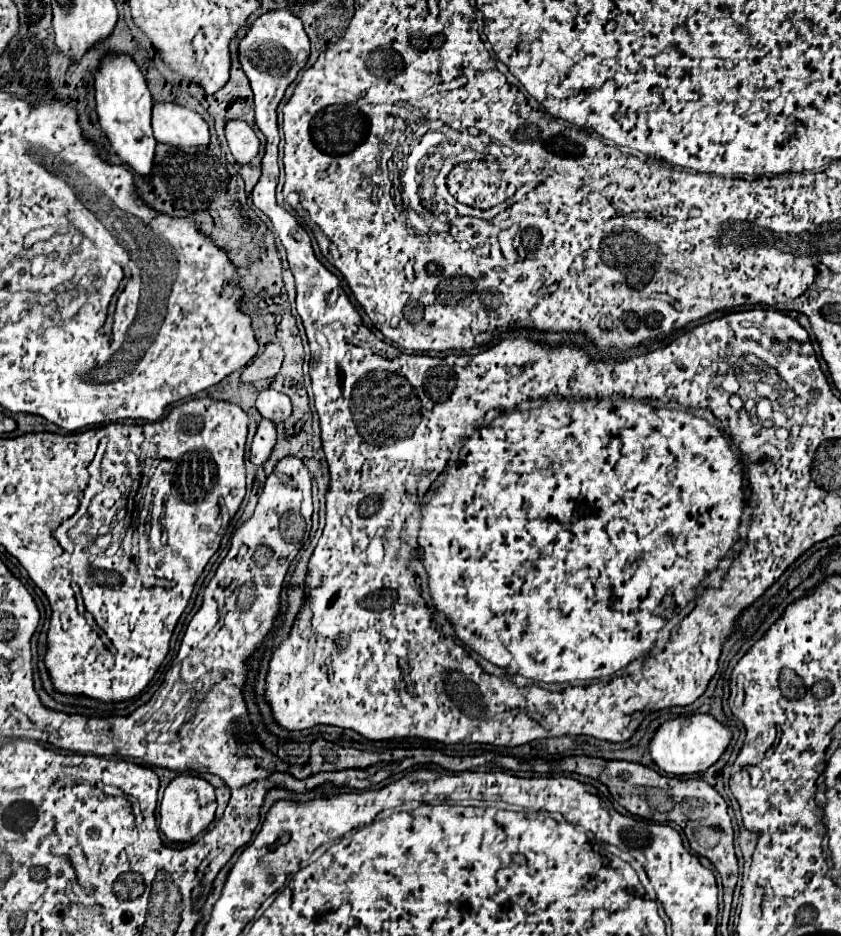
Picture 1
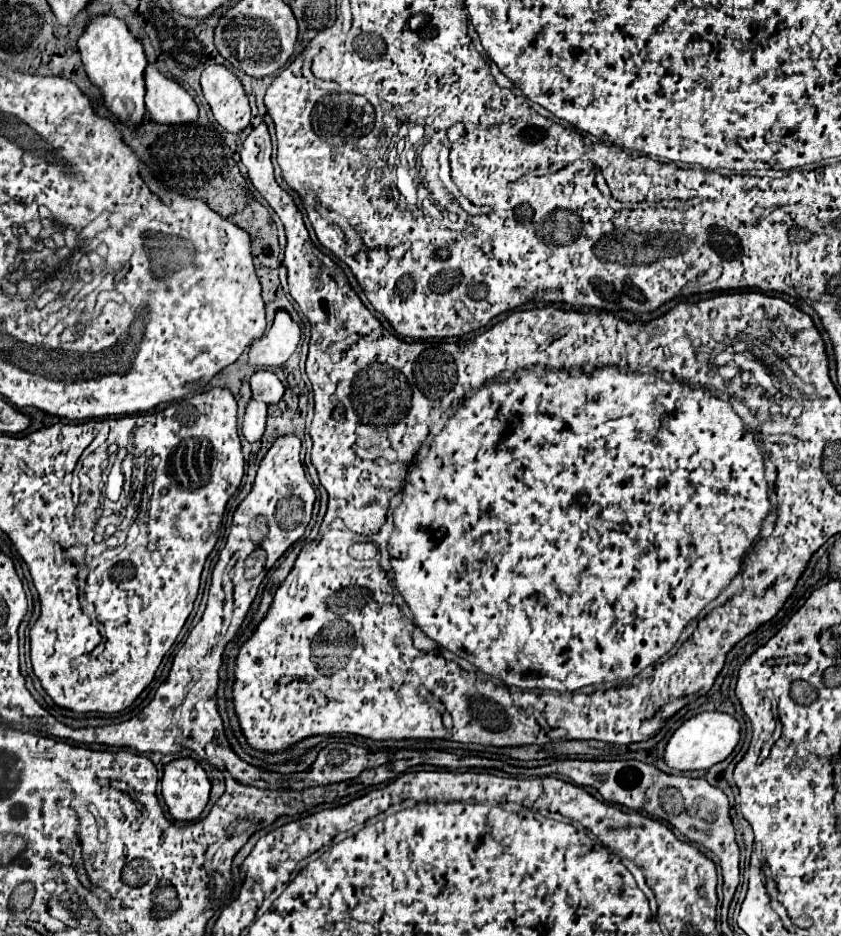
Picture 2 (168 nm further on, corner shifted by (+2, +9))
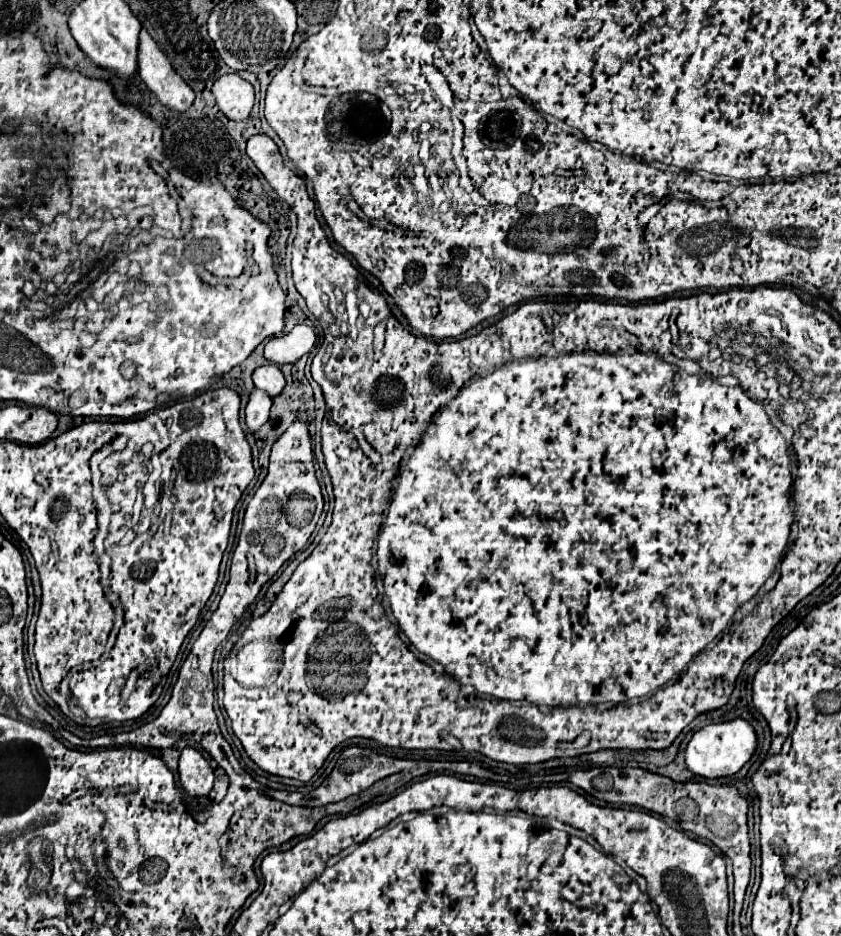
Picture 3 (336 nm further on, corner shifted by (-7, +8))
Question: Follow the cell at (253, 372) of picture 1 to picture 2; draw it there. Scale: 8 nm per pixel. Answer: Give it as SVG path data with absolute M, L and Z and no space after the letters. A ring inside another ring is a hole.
M278 311L270 331L250 347L248 361L256 367L278 367L294 351L300 341L300 327L286 311Z

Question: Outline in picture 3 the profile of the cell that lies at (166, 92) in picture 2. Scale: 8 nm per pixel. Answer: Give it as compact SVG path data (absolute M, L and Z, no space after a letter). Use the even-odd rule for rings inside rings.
M145 28L139 32L139 76L147 84L147 88L171 110L185 112L193 100L195 92L187 86L187 82L173 70L169 58L159 50L157 42L149 36Z

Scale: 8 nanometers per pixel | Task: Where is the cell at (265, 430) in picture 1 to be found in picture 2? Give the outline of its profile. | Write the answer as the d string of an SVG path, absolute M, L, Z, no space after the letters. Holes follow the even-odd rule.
M250 401L246 407L244 423L242 423L242 433L250 443L258 443L264 435L266 429L266 419L268 419L268 407L262 405L260 401Z

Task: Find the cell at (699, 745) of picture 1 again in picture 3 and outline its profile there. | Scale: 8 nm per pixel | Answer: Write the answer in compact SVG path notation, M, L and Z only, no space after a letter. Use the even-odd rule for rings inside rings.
M737 718L731 722L709 724L693 734L685 750L685 764L693 774L701 778L725 778L737 774L751 760L755 748L757 748L755 730L745 720Z

